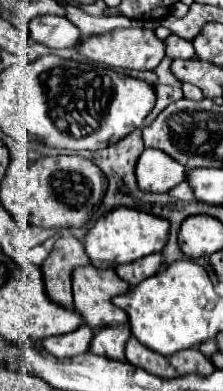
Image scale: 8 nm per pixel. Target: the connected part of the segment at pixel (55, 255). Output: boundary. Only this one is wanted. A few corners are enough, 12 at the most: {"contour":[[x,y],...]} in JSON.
{"contour":[[76,237],[56,239],[42,265],[48,297],[72,307],[72,271],[88,263]]}

